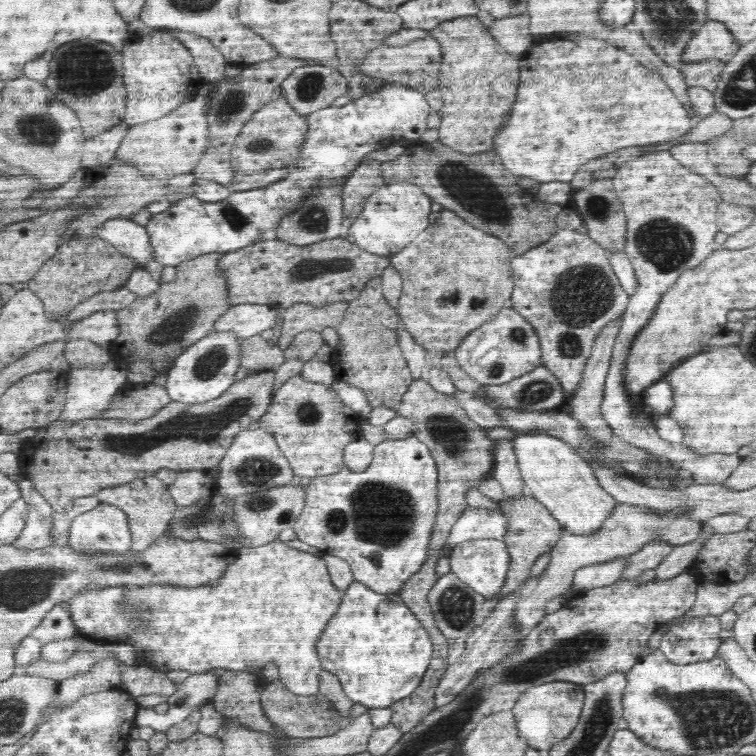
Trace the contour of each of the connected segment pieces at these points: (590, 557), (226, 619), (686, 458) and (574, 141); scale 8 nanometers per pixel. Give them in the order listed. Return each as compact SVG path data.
M619 503L612 514L602 523L602 526L591 535L576 535L562 533L550 552L550 562L542 576L528 578L519 588L520 598L517 600L513 616L518 629L536 627L546 616L547 602L560 596L573 584L574 573L582 567L592 564L604 564L628 554L637 553L648 540L665 540L674 546L684 546L696 540L704 528L704 522L696 521L688 515L660 515L650 511L648 507Z
M280 540L272 541L262 546L241 547L237 550L235 561L227 566L223 575L215 583L195 587L178 587L174 585L162 585L162 583L152 583L148 586L128 585L121 606L123 606L125 610L137 608L135 614L146 623L146 632L136 630L136 632L125 641L136 651L136 661L138 661L138 664L147 665L150 668L154 667L156 671L165 672L166 674L172 672L172 670L183 670L193 675L207 672L210 669L249 672L250 669L255 669L256 667L264 668L266 663L276 663L278 666L278 680L284 684L284 687L296 695L310 697L319 692L319 676L323 671L320 657L318 657L318 653L316 653L316 642L318 642L320 636L324 634L324 628L328 626L332 615L336 614L343 596L344 591L338 590L332 584L324 559L304 552L303 550L288 547L286 543Z
M670 151L649 152L644 160L631 159L618 168L613 180L614 189L623 207L627 219L625 253L630 259L638 280L638 288L632 296L629 296L628 306L622 316L622 324L618 330L617 338L612 350L612 358L608 374L604 384L604 398L602 398L602 415L613 436L617 436L619 441L634 445L644 449L656 457L668 459L670 463L684 470L688 475L692 475L692 484L722 484L735 468L740 466L743 457L736 454L694 454L683 443L673 445L658 436L652 421L647 415L638 412L637 407L631 404L629 394L624 384L625 362L635 336L641 331L643 326L648 324L652 315L667 290L669 290L678 278L691 268L696 268L704 259L716 250L718 246L714 243L718 228L716 227L716 214L718 206L723 202L718 189L714 187L704 176L691 172L673 158Z
M573 32L538 36L520 60L520 88L506 124L494 136L496 154L512 175L528 176L544 182L568 182L580 166L627 147L647 147L667 143L688 134L694 126L686 111L663 78L638 62L627 50L603 40Z

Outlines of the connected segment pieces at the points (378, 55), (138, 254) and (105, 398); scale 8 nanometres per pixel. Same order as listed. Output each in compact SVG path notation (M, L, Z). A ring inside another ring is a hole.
M428 36L399 47L382 44L371 50L357 68L366 77L382 78L388 80L387 83L412 87L426 94L436 89L439 84L441 58L442 51L438 41Z
M112 218L97 228L97 236L109 242L118 252L136 261L136 266L146 268L153 260L150 237L145 226L131 219Z
M108 361L101 367L86 367L86 368L71 368L67 372L67 386L66 386L66 404L64 404L64 410L58 416L56 422L61 424L76 424L76 422L82 422L84 419L100 419L102 411L105 411L109 404L112 402L113 396L124 387L127 380L127 370L124 367L118 366L114 361Z

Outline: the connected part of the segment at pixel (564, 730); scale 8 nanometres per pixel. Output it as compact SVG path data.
M555 681L529 689L518 698L511 710L517 722L518 734L527 740L530 747L548 754L554 744L568 738L576 728L584 700L583 686L572 682Z

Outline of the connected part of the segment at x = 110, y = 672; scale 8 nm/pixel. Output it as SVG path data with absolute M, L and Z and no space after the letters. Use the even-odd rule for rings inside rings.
M105 656L89 671L59 682L59 691L53 704L59 708L70 706L84 694L94 694L94 692L121 687L121 680L122 676L116 660Z

